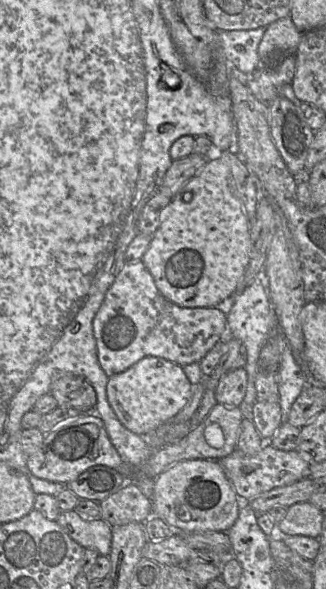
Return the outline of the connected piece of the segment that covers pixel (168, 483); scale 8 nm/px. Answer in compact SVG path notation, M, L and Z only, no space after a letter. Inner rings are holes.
M188 459L179 461L163 472L161 472L154 480L154 492L153 492L153 514L154 516L159 516L164 519L174 530L175 534L184 534L185 532L195 532L195 531L219 531L227 532L235 523L238 518L239 511L241 508L241 501L235 492L231 482L229 481L222 465L219 460L210 460L210 459Z

